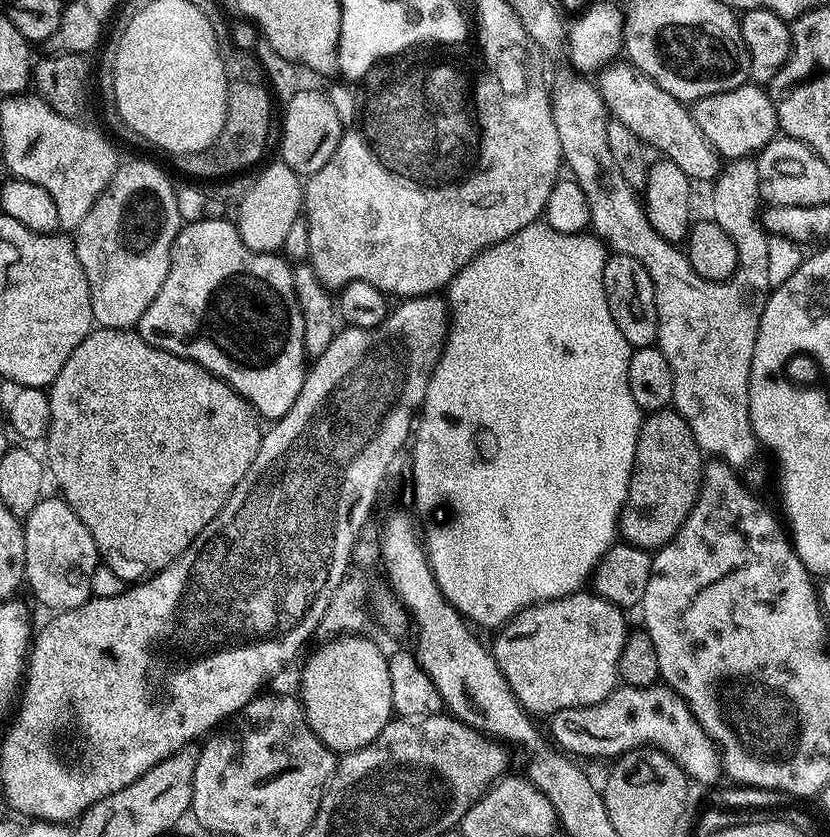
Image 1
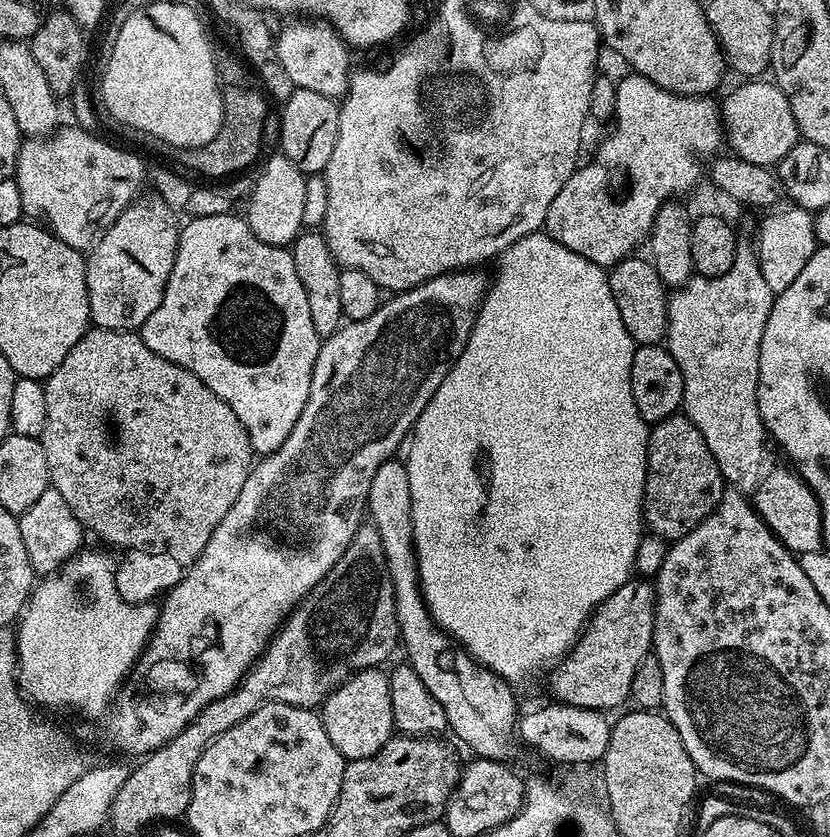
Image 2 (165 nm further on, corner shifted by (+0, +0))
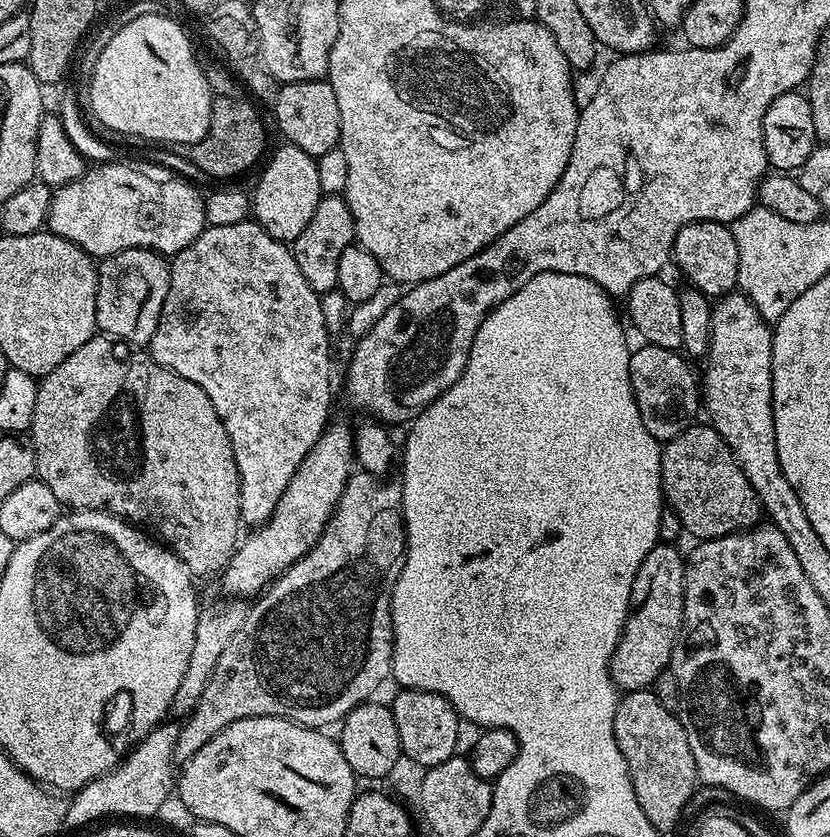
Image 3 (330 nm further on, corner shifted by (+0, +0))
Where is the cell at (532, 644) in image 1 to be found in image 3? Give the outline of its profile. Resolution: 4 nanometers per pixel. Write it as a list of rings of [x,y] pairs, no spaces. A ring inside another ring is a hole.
[[[658,542],[650,550],[648,557],[642,562],[638,574],[634,578],[634,586],[630,594],[630,611],[624,623],[624,632],[620,635],[618,646],[614,650],[608,669],[612,672],[612,680],[621,693],[648,690],[655,685],[656,679],[672,663],[672,651],[680,636],[680,627],[684,621],[684,562],[676,544]]]

